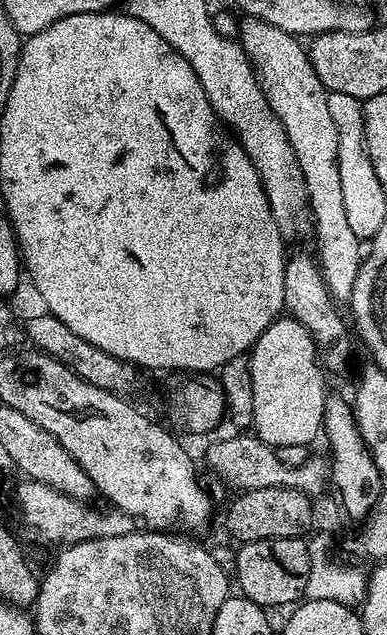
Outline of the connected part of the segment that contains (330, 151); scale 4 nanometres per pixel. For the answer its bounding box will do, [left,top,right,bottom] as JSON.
[239,17,363,305]

